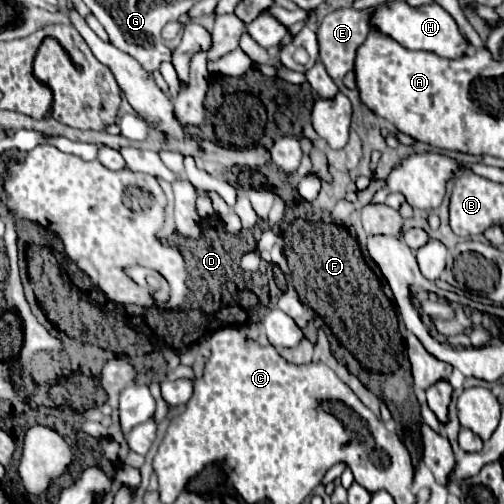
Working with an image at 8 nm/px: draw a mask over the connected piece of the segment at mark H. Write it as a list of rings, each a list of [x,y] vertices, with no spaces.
[[[387,1],[369,15],[369,27],[377,29],[379,33],[385,33],[387,37],[393,37],[399,45],[405,49],[421,49],[421,51],[433,51],[439,57],[459,57],[467,51],[469,43],[461,35],[455,19],[437,3],[423,5],[423,7],[411,7],[405,1]]]

